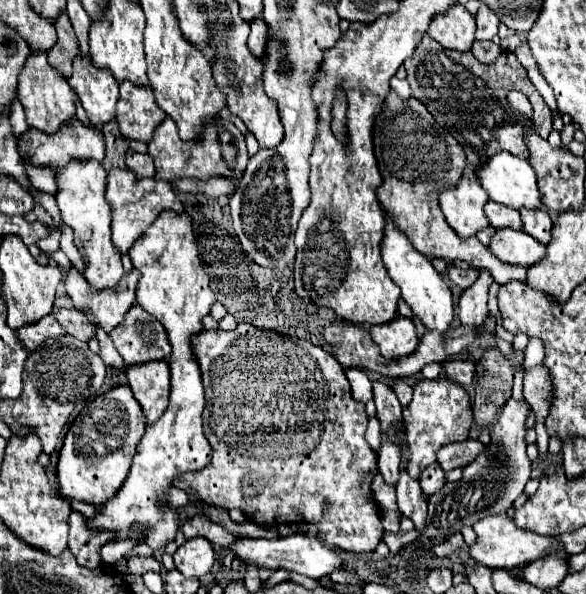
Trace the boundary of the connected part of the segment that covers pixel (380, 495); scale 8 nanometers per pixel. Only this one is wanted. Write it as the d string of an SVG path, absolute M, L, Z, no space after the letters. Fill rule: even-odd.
M381 474L375 476L371 488L373 488L375 500L377 500L385 510L397 510L397 504L395 504L395 488L389 488L389 484L385 484L385 480L381 478Z

